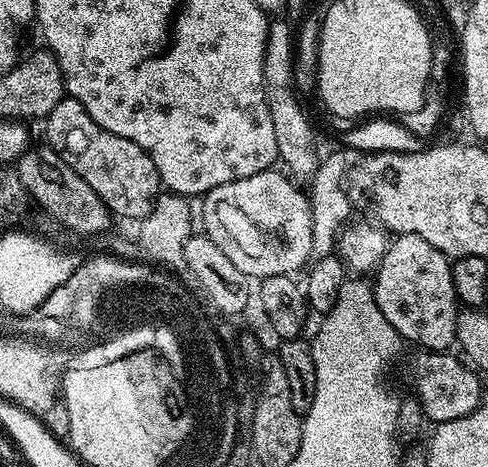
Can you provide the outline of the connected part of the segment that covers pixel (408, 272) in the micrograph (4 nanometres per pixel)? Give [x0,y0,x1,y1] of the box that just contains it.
[374,234,461,351]

